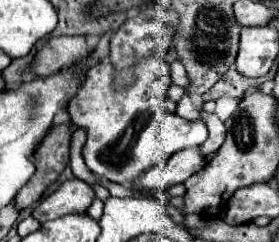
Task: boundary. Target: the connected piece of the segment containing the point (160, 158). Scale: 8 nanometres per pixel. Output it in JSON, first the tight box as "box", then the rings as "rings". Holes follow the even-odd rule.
{"box":[69,58,207,186],"rings":[[[149,58],[135,68],[137,80],[127,90],[117,92],[111,88],[111,64],[99,62],[87,72],[79,92],[69,100],[69,114],[75,128],[87,132],[87,142],[81,150],[87,168],[103,180],[129,186],[145,170],[165,164],[171,154],[201,146],[207,140],[207,126],[201,120],[187,122],[177,114],[165,110],[163,102],[171,84],[171,70],[163,58]],[[167,76],[167,82],[165,82]]]}

